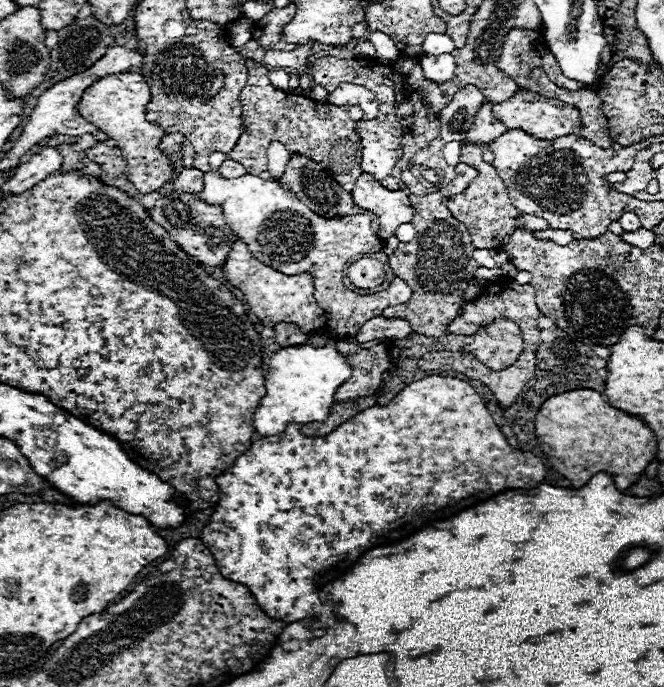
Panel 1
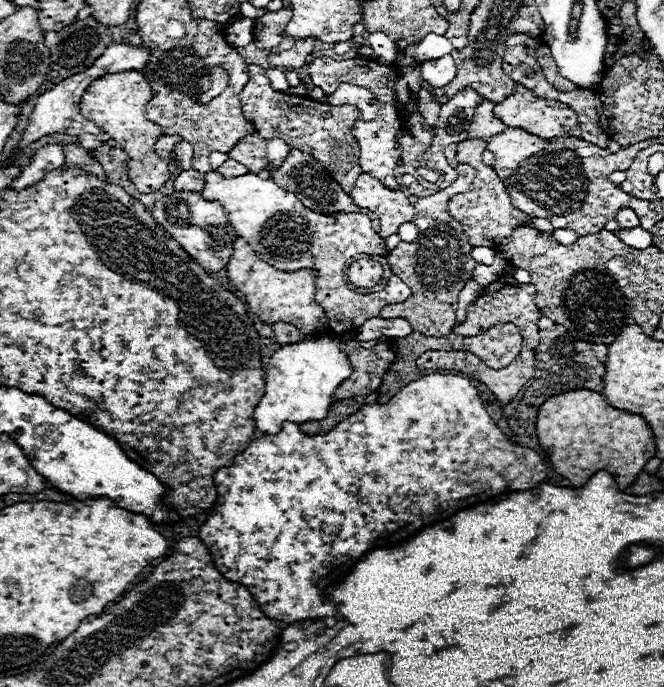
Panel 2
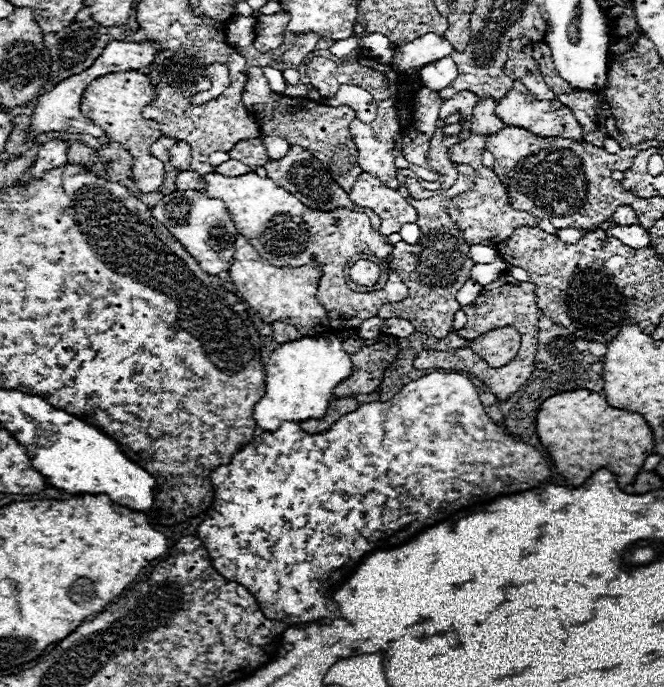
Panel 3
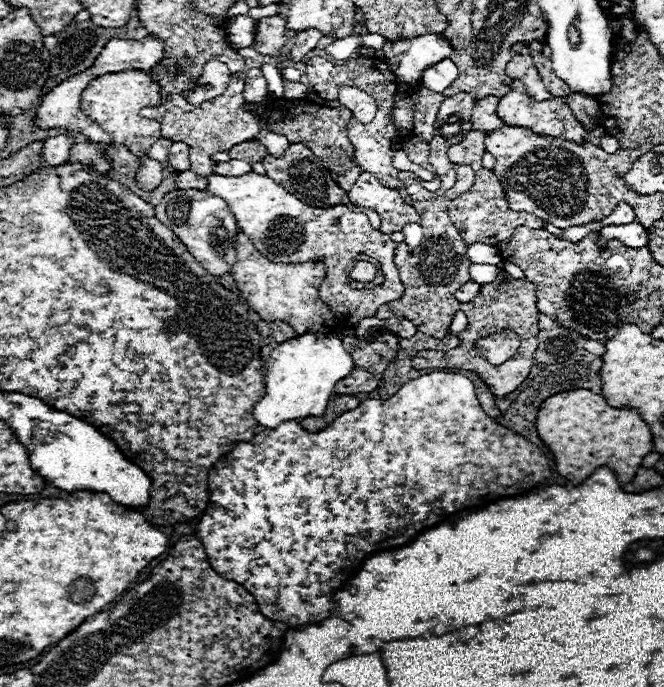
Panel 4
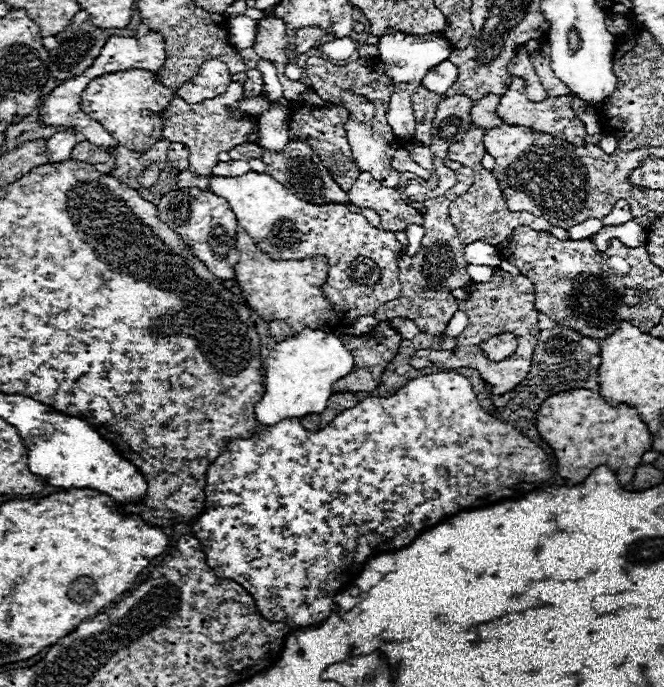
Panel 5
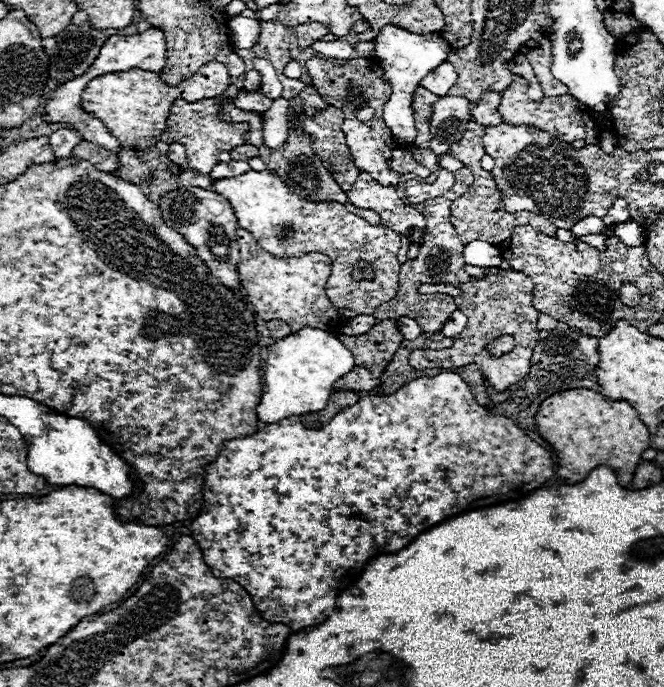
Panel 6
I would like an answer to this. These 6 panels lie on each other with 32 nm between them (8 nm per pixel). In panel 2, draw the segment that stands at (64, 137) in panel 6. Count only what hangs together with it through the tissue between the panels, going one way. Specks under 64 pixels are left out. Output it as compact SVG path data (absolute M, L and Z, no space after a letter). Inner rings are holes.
M46 144L42 146L30 160L28 166L20 170L20 174L10 182L8 188L12 190L24 190L36 182L40 182L48 172L62 168L64 164L64 154L60 144Z

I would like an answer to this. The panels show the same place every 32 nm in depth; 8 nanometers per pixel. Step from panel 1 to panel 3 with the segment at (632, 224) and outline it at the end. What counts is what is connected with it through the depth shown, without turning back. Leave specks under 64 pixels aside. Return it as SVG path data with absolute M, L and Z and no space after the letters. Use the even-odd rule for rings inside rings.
M628 206L618 208L616 214L612 216L612 220L614 220L618 226L632 226L632 224L638 224L638 218L636 218L634 210L628 208Z

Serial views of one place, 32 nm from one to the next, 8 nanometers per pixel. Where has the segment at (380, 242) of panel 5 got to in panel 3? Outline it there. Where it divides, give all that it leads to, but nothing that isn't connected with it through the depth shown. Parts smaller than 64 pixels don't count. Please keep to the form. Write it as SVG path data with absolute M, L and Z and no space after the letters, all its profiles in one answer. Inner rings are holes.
M210 172L204 176L206 188L204 194L208 198L220 198L228 212L232 212L234 226L238 234L252 242L254 250L274 266L320 266L322 276L318 282L318 302L326 306L330 326L334 330L352 330L364 322L364 318L372 318L378 314L380 306L388 302L400 302L408 296L408 288L400 280L400 276L388 268L388 282L378 292L354 292L348 288L344 280L344 266L350 256L362 252L368 256L378 256L388 260L392 254L392 246L386 236L380 236L370 226L370 218L362 212L350 210L332 210L318 212L306 208L294 194L276 186L270 178L260 178L254 172L226 178L222 174Z

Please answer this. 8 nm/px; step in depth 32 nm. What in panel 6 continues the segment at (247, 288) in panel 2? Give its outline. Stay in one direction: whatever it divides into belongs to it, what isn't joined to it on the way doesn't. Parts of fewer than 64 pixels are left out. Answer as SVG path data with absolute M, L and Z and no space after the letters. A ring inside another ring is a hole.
M242 228L236 232L240 246L240 284L248 300L254 306L254 312L262 320L282 320L288 322L292 332L302 328L320 328L336 330L340 326L340 316L332 302L324 296L326 280L330 276L330 258L324 254L306 254L302 258L274 258L258 246L258 242Z

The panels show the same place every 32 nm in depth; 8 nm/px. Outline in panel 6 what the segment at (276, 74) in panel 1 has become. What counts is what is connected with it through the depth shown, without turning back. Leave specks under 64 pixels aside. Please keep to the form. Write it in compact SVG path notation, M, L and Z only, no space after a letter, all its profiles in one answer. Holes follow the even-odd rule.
M256 58L254 60L254 68L260 70L260 74L262 74L262 90L260 92L270 100L280 98L282 96L282 84L278 82L274 66L264 58Z

